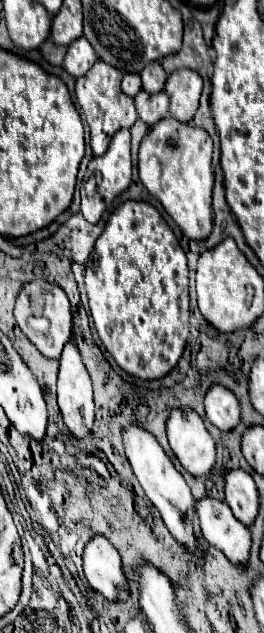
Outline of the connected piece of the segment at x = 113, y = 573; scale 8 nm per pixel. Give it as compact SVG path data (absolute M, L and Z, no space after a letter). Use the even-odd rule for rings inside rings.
M95 535L87 543L83 571L89 585L107 601L125 601L129 597L129 579L123 571L121 555L103 535Z

